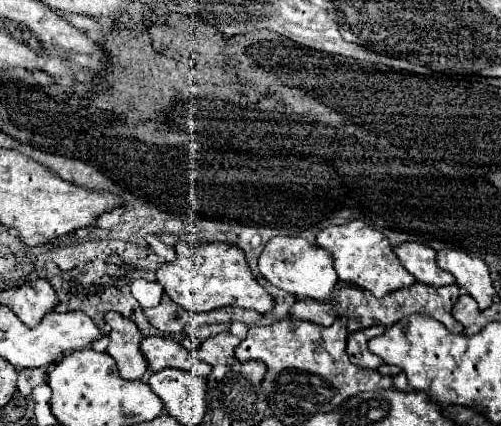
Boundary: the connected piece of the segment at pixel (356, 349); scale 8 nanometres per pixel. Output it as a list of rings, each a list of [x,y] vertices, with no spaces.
[[[369,327],[369,329],[351,333],[349,341],[347,341],[347,355],[349,355],[351,363],[355,363],[359,367],[367,367],[367,369],[379,369],[383,365],[383,361],[381,361],[381,357],[373,355],[367,349],[367,343],[369,343],[369,339],[381,335],[383,331],[385,331],[383,327]]]

